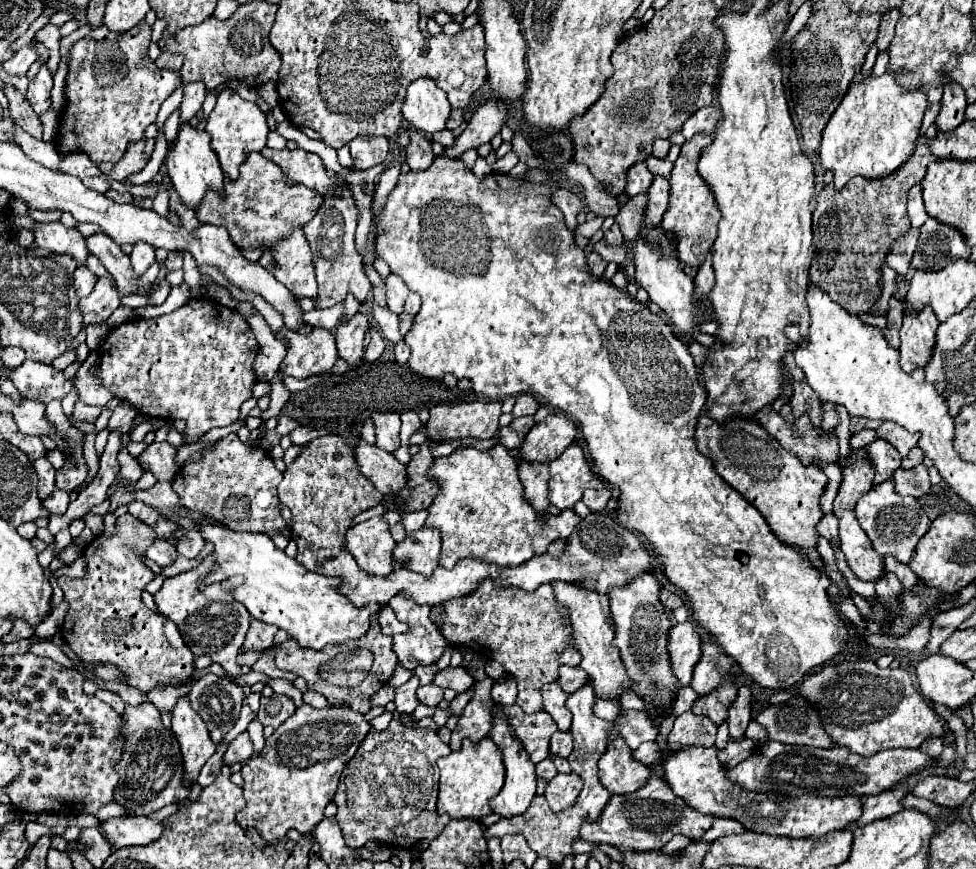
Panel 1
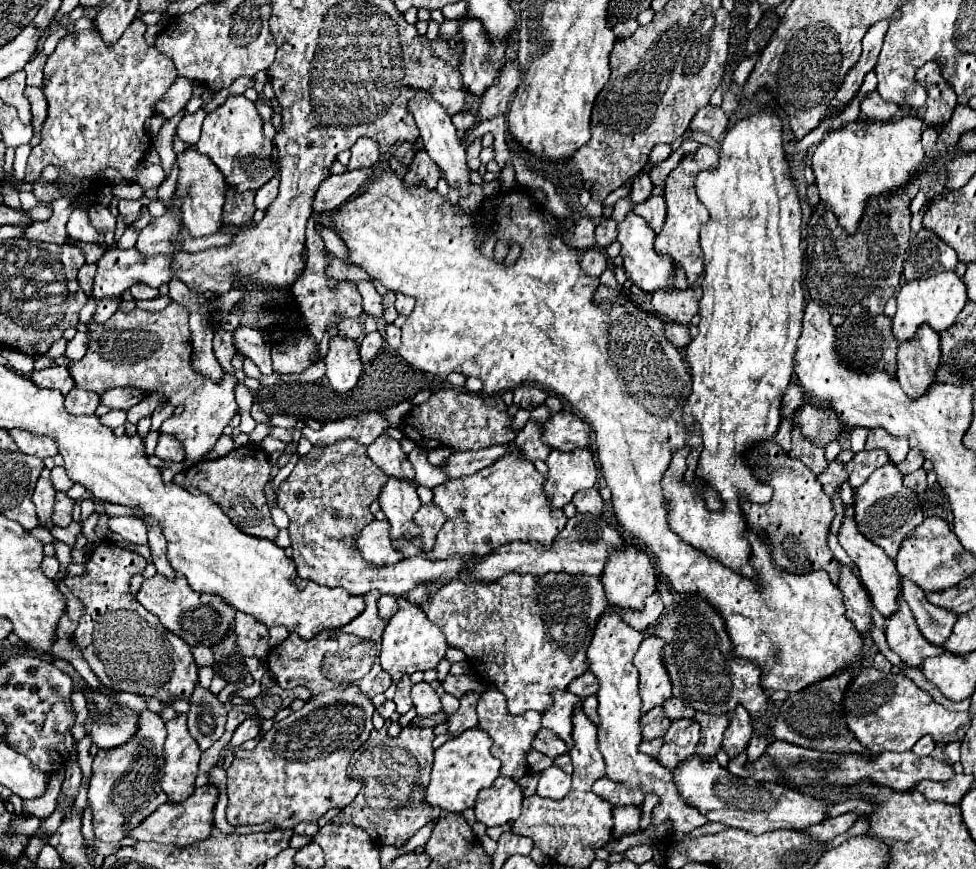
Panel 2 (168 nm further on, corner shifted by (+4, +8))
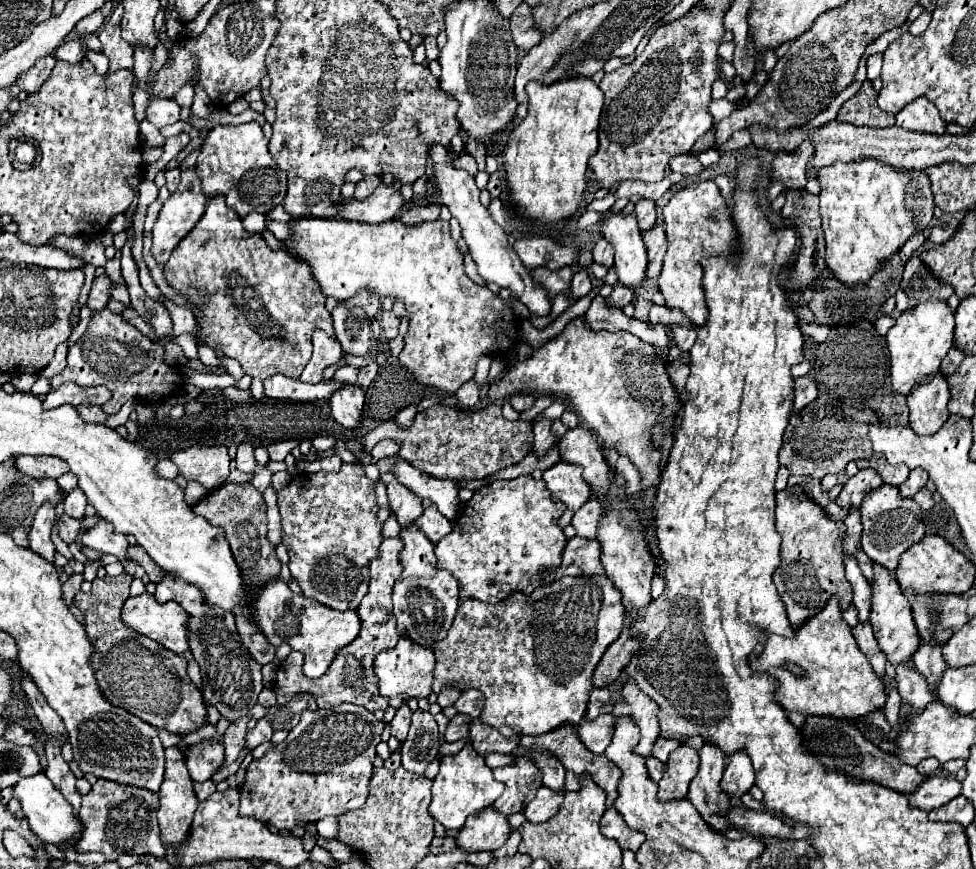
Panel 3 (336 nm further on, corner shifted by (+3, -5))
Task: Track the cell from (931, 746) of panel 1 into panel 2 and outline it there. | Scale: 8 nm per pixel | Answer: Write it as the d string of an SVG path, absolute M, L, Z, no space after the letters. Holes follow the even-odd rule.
M925 735L919 739L919 743L913 747L913 751L917 755L931 755L931 751L935 749L935 743L933 743L933 737L931 735Z

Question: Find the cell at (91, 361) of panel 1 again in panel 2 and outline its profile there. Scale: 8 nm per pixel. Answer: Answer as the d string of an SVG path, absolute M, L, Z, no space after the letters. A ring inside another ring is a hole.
M109 389L109 391L103 391L101 393L101 403L107 405L109 409L129 409L133 407L135 403L139 403L145 395L139 391L139 389Z

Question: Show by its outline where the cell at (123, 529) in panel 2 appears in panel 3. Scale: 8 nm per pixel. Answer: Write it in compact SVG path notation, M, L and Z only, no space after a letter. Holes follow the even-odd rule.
M102 518L96 522L96 526L88 528L82 534L82 544L94 550L100 550L104 554L114 554L120 560L126 558L126 550L128 550L126 536L114 532L114 526Z

